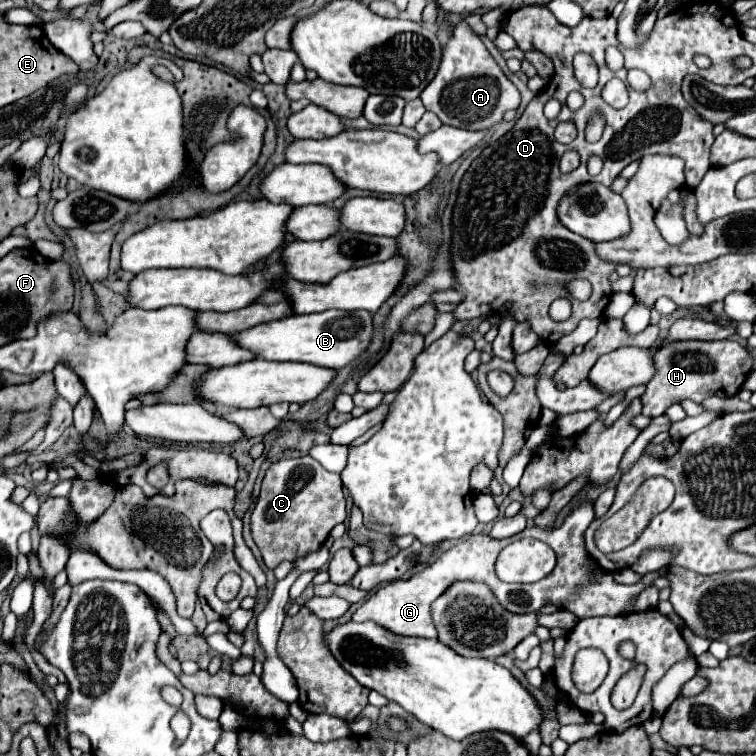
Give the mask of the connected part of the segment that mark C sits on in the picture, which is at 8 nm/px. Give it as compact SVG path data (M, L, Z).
M306 455L306 457L298 457L298 459L282 459L282 461L272 463L272 465L268 467L266 475L264 475L260 495L258 495L256 507L254 507L254 511L252 511L252 537L254 537L254 543L258 545L258 549L260 549L260 553L262 553L262 559L264 559L264 563L266 563L266 567L268 567L268 569L274 569L274 567L278 567L282 561L296 561L298 557L304 557L304 555L308 555L308 553L312 553L312 551L318 551L318 549L322 547L322 543L326 541L326 537L330 535L330 531L332 531L338 523L344 523L344 519L346 519L346 499L344 499L344 493L342 493L342 481L336 477L336 473L326 471L316 459L312 459L312 457L308 457L308 455Z

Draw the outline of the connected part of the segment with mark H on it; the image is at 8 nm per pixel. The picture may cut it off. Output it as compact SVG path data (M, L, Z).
M670 341L654 353L654 377L646 383L646 391L640 397L642 415L658 417L672 403L680 399L692 399L694 403L702 403L706 397L734 397L746 375L752 369L754 359L750 353L736 341Z

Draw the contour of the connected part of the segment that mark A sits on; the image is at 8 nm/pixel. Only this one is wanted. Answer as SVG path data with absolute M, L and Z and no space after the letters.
M460 21L452 37L442 49L442 61L436 77L422 91L420 99L424 107L438 115L444 125L468 129L468 131L484 131L502 121L504 111L516 109L520 105L520 93L514 83L502 73L498 63L488 53L482 39L470 29L466 21Z

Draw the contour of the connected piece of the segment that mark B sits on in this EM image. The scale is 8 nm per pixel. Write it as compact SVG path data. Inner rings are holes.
M330 309L324 313L310 315L290 315L278 321L260 323L260 327L250 327L232 335L232 341L248 349L254 357L266 361L294 361L312 363L320 367L340 369L346 367L354 357L358 357L370 343L372 337L372 313L368 311L340 311Z

